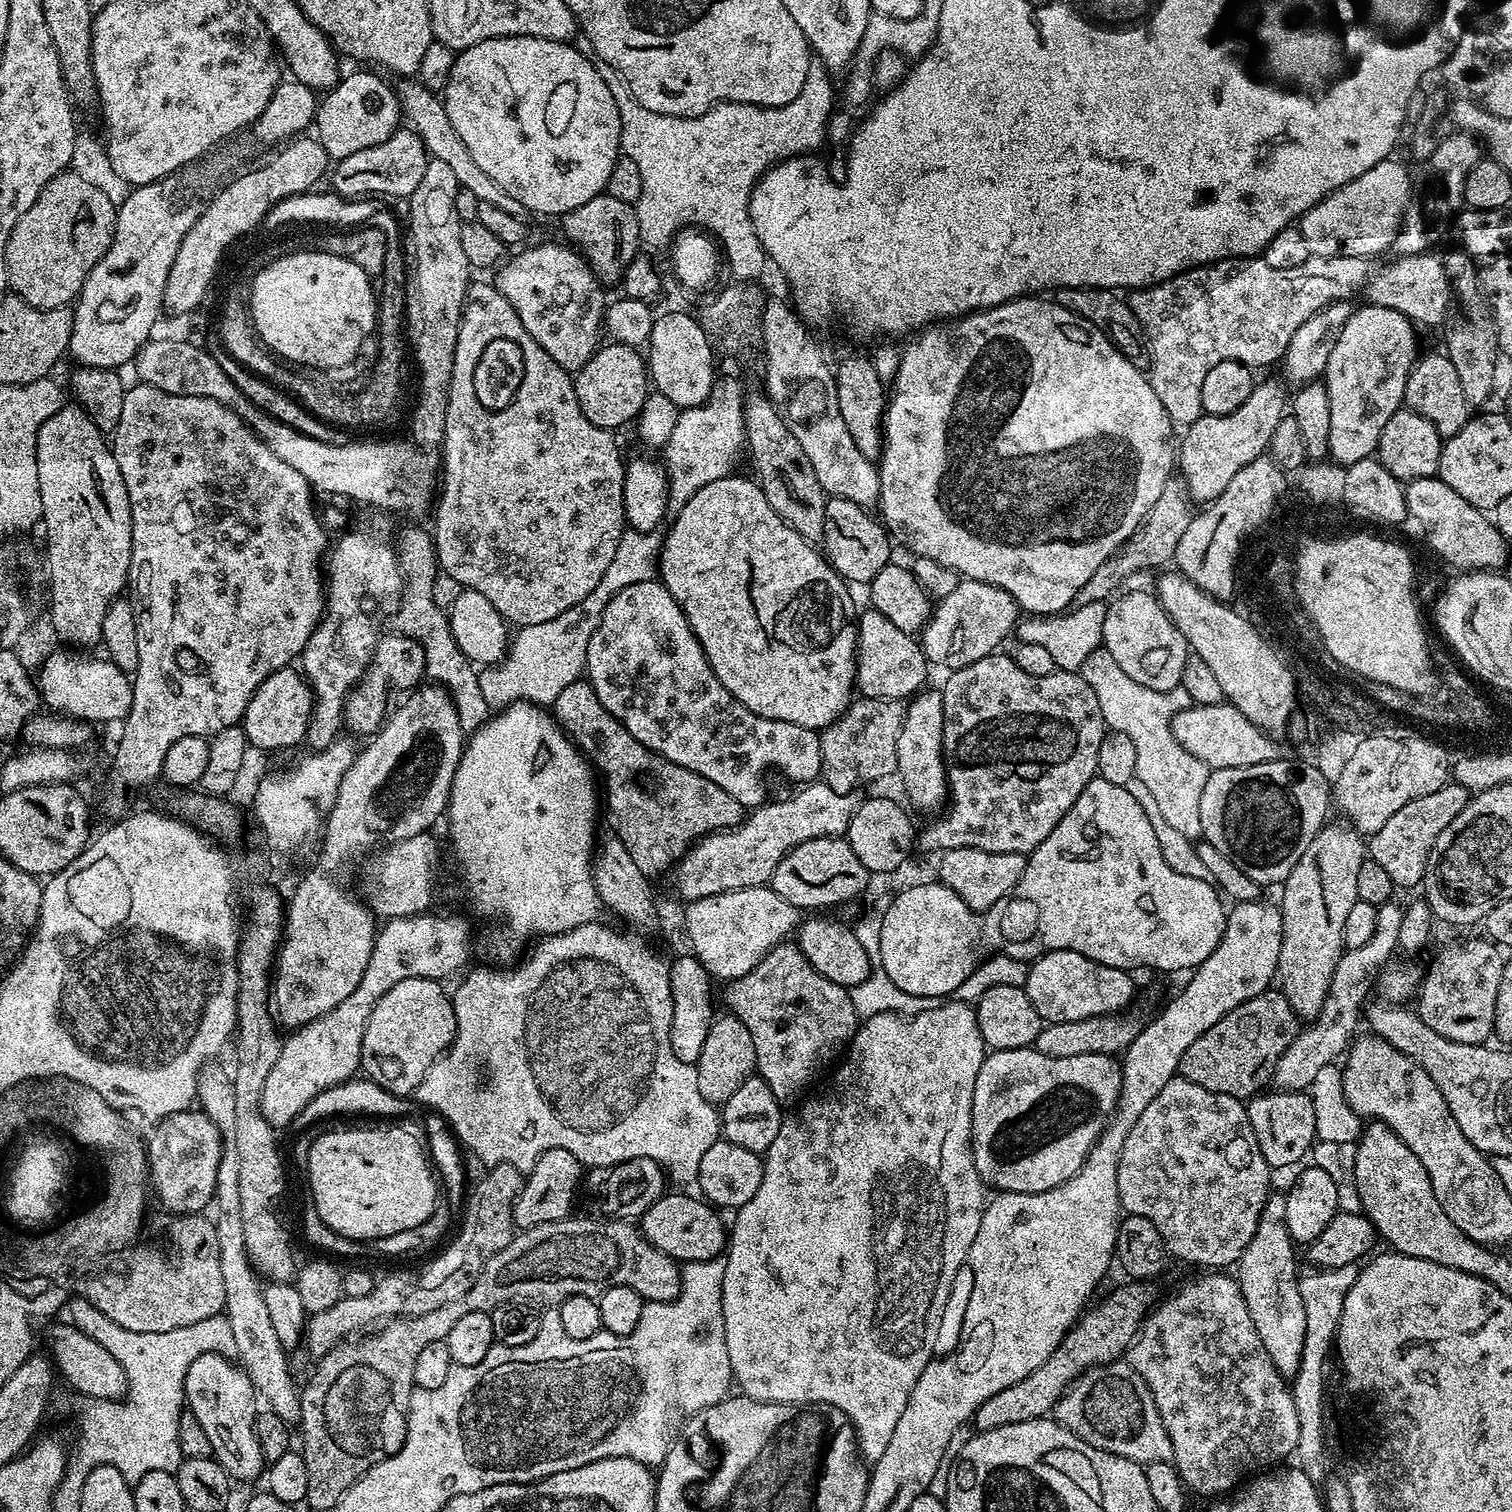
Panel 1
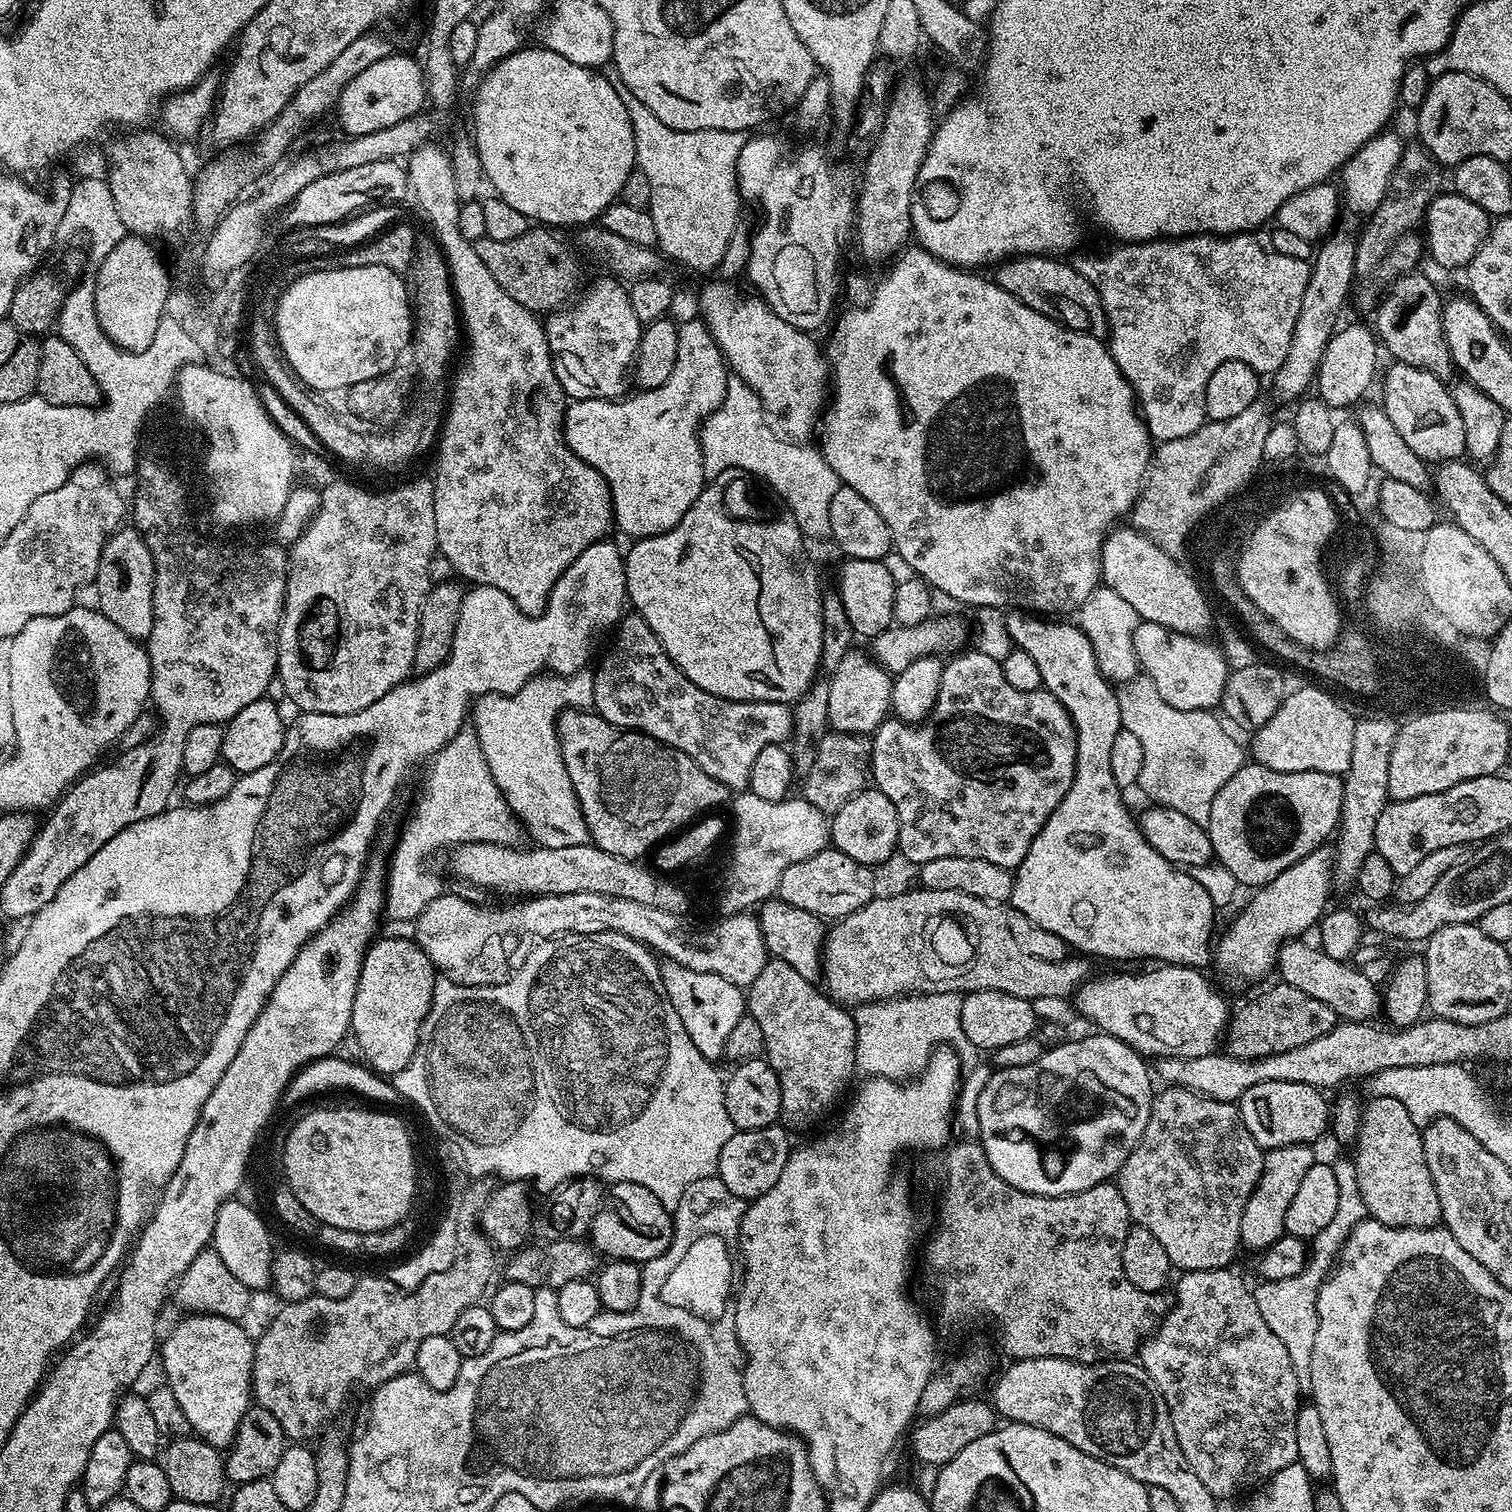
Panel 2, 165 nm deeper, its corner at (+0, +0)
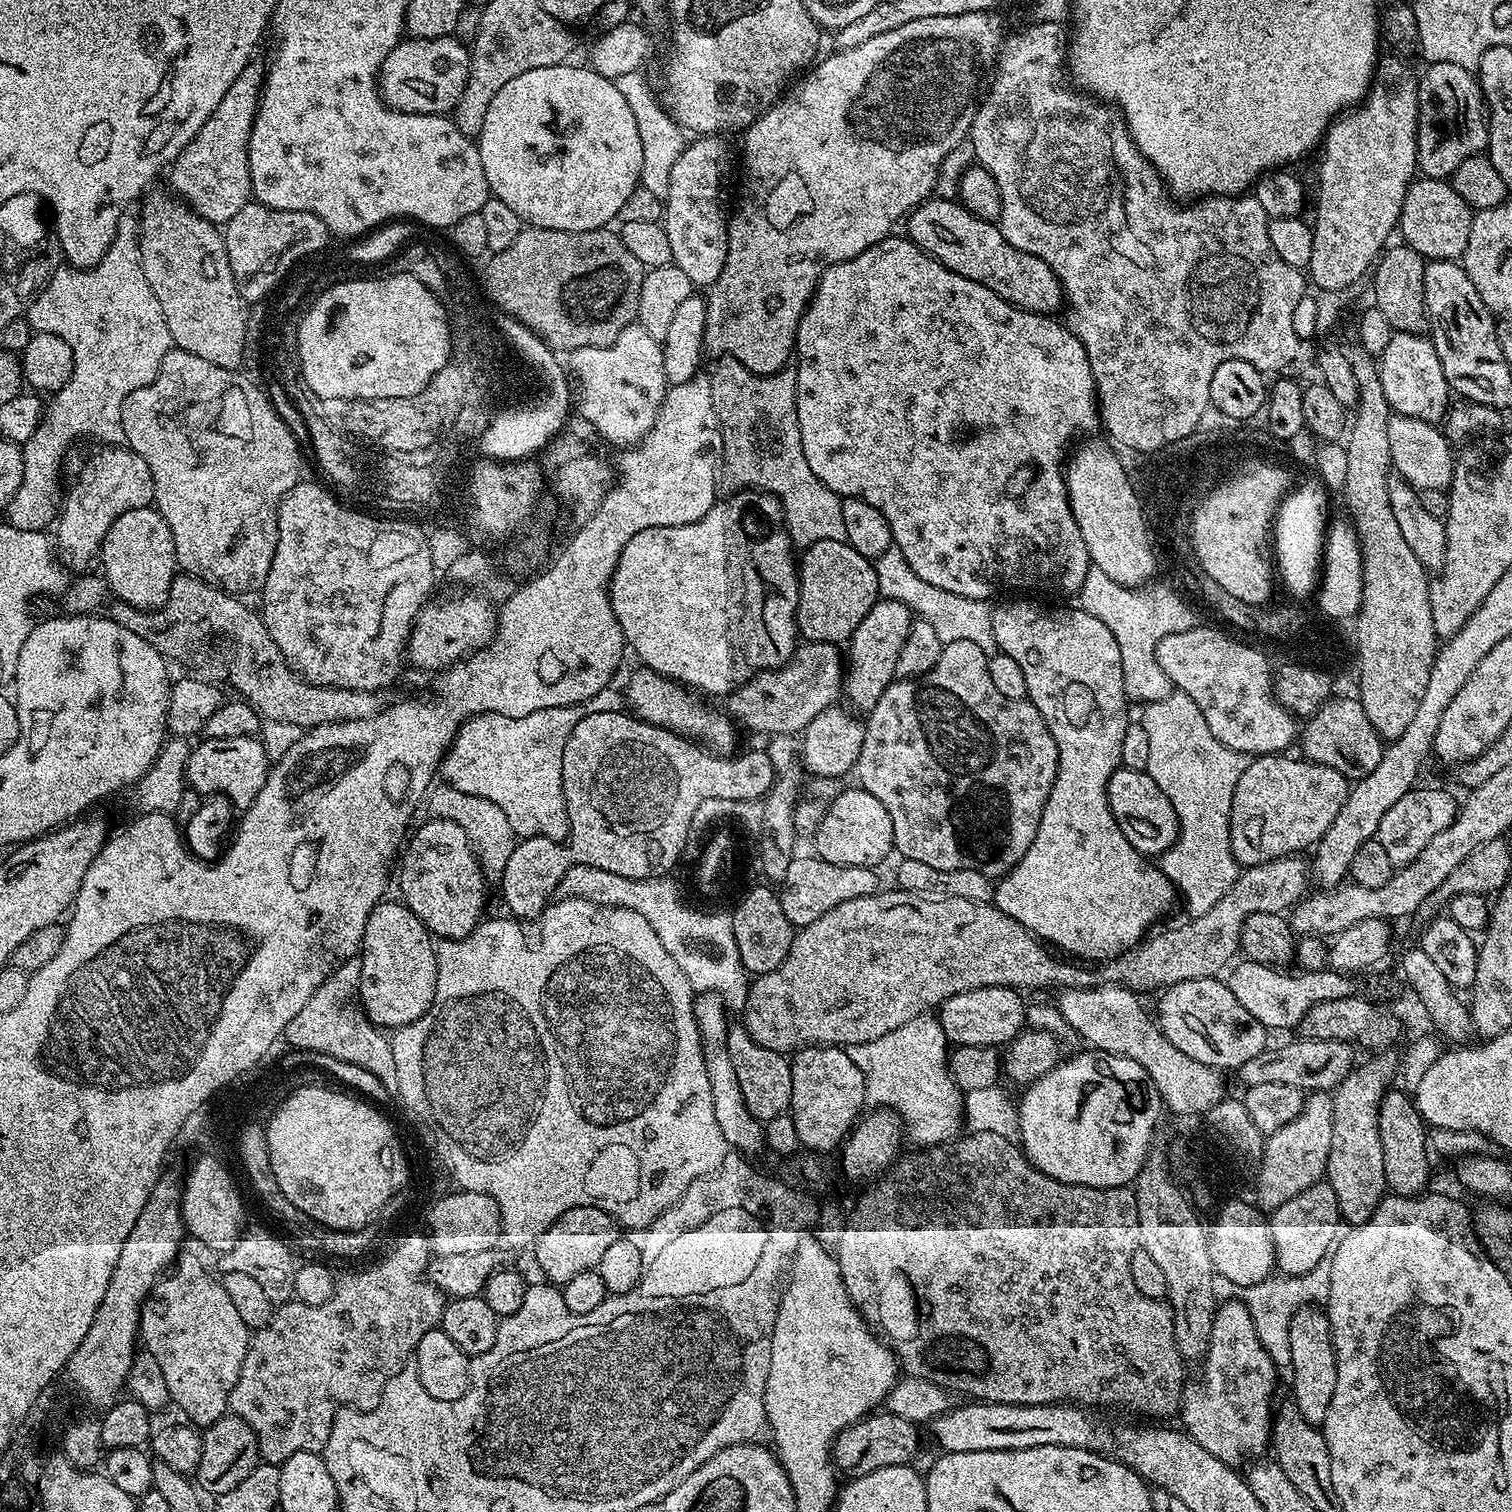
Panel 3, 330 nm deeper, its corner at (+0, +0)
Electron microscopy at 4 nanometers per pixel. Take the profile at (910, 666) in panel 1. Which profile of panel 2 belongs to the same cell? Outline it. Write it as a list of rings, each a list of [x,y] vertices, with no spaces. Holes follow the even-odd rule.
[[[867,651],[848,652],[838,662],[838,670],[831,679],[828,722],[835,731],[867,737],[882,721],[889,719],[893,677]]]

